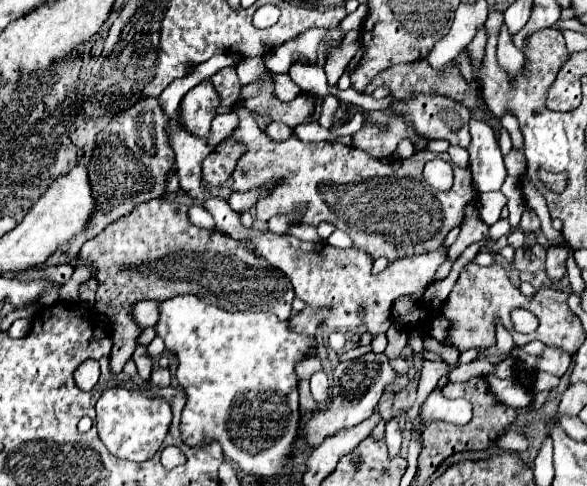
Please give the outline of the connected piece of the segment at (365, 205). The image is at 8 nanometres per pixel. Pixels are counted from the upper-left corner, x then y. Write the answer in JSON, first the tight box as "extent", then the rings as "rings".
{"extent":[229,106,475,262],"rings":[[[235,106],[233,110],[241,118],[239,128],[235,130],[233,136],[237,136],[237,140],[247,146],[247,154],[239,160],[235,172],[229,180],[231,190],[233,192],[247,192],[247,190],[253,190],[255,186],[261,186],[263,182],[267,182],[271,178],[283,178],[283,182],[279,186],[275,186],[271,196],[261,198],[257,202],[257,218],[261,222],[267,222],[275,214],[287,214],[287,212],[293,212],[293,210],[307,204],[307,214],[305,214],[303,222],[307,222],[311,226],[315,226],[319,222],[331,222],[339,230],[345,230],[351,236],[355,248],[367,250],[373,258],[387,256],[389,262],[393,262],[395,258],[403,258],[409,254],[421,254],[421,252],[439,248],[445,234],[447,234],[447,222],[463,222],[465,220],[465,206],[475,200],[471,172],[463,172],[463,168],[455,170],[455,184],[449,194],[439,194],[423,180],[425,162],[429,162],[431,158],[447,158],[449,160],[447,152],[441,152],[441,154],[415,152],[407,160],[381,162],[381,160],[375,160],[373,156],[369,156],[363,150],[353,148],[353,146],[331,144],[331,142],[307,144],[307,142],[301,142],[295,134],[291,134],[291,138],[287,138],[283,142],[275,142],[257,126],[257,122],[249,110],[239,108],[239,106]]]}

